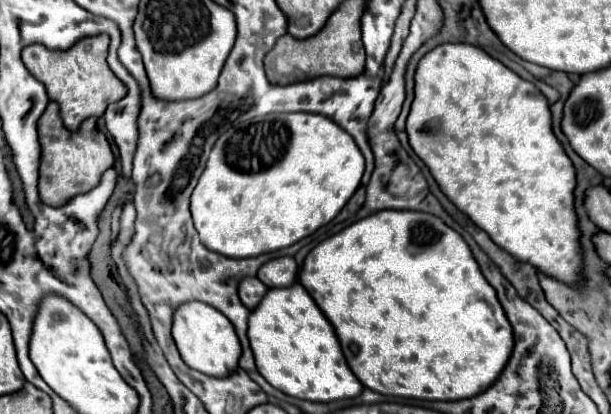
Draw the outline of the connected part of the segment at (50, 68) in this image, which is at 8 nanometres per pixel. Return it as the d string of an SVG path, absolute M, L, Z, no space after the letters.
M96 35L80 39L70 51L50 51L42 45L28 45L22 51L26 69L42 81L48 97L60 105L60 115L70 131L76 131L88 117L102 117L106 107L126 95L126 85L110 71L106 63L110 39L108 35Z

